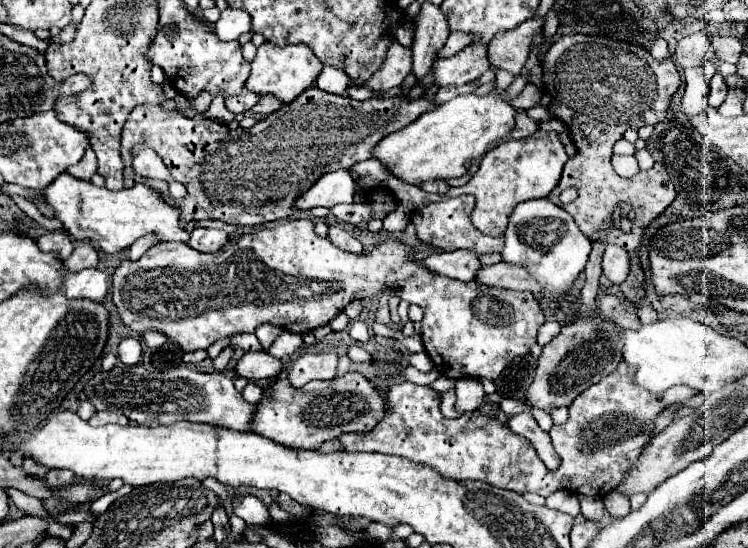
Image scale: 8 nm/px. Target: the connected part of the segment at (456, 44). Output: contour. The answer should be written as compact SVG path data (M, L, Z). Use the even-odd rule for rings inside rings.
M452 31L448 37L448 43L444 49L440 49L440 57L450 57L452 53L458 53L462 47L474 43L478 37L476 35L468 35L468 33L460 33L460 31Z

